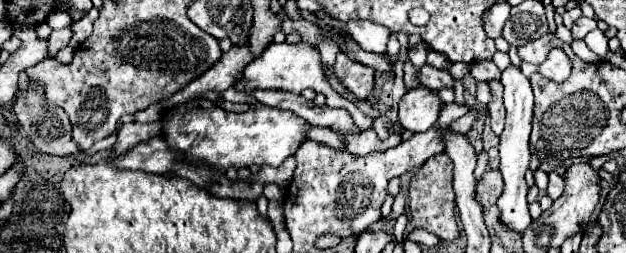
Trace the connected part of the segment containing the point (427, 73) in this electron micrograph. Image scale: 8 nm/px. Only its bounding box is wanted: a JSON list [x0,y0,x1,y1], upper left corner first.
[419,65,455,91]

